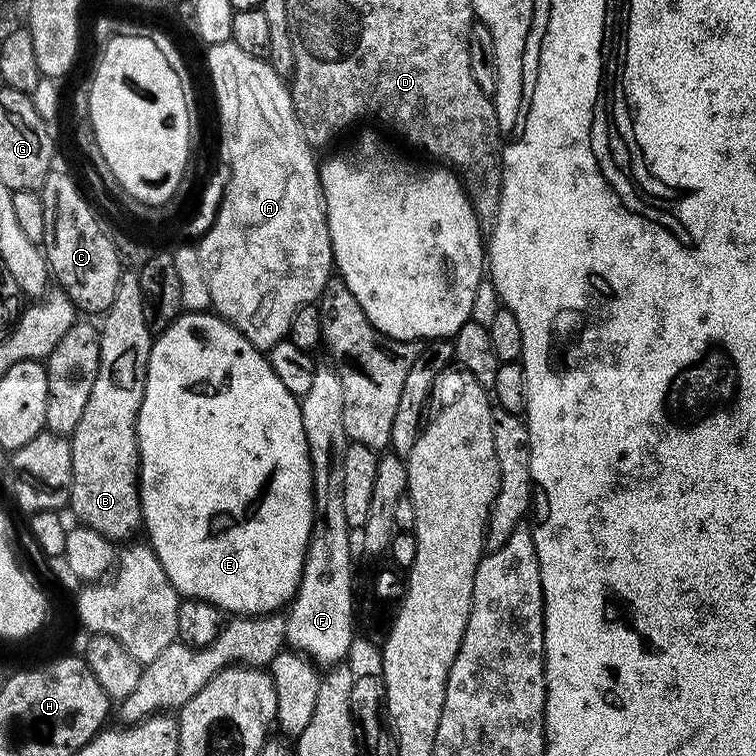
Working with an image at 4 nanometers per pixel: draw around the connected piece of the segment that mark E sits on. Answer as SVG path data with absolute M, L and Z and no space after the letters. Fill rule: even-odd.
M184 312L177 316L173 324L165 332L159 333L153 339L152 353L148 359L148 381L144 387L144 401L140 407L140 416L136 419L136 434L140 441L140 510L142 513L142 524L148 528L150 547L155 552L158 562L162 562L162 570L166 570L166 578L175 586L181 597L191 598L193 600L204 600L208 604L225 613L238 612L234 614L243 614L245 617L254 617L261 614L272 614L277 611L280 600L287 601L290 596L290 589L297 589L300 584L300 575L303 573L304 560L308 557L308 544L312 541L312 526L316 519L316 501L312 491L312 463L308 457L308 443L306 442L306 430L302 426L302 414L300 413L300 400L278 382L278 374L268 365L267 355L261 349L256 348L249 340L227 320L207 312Z

